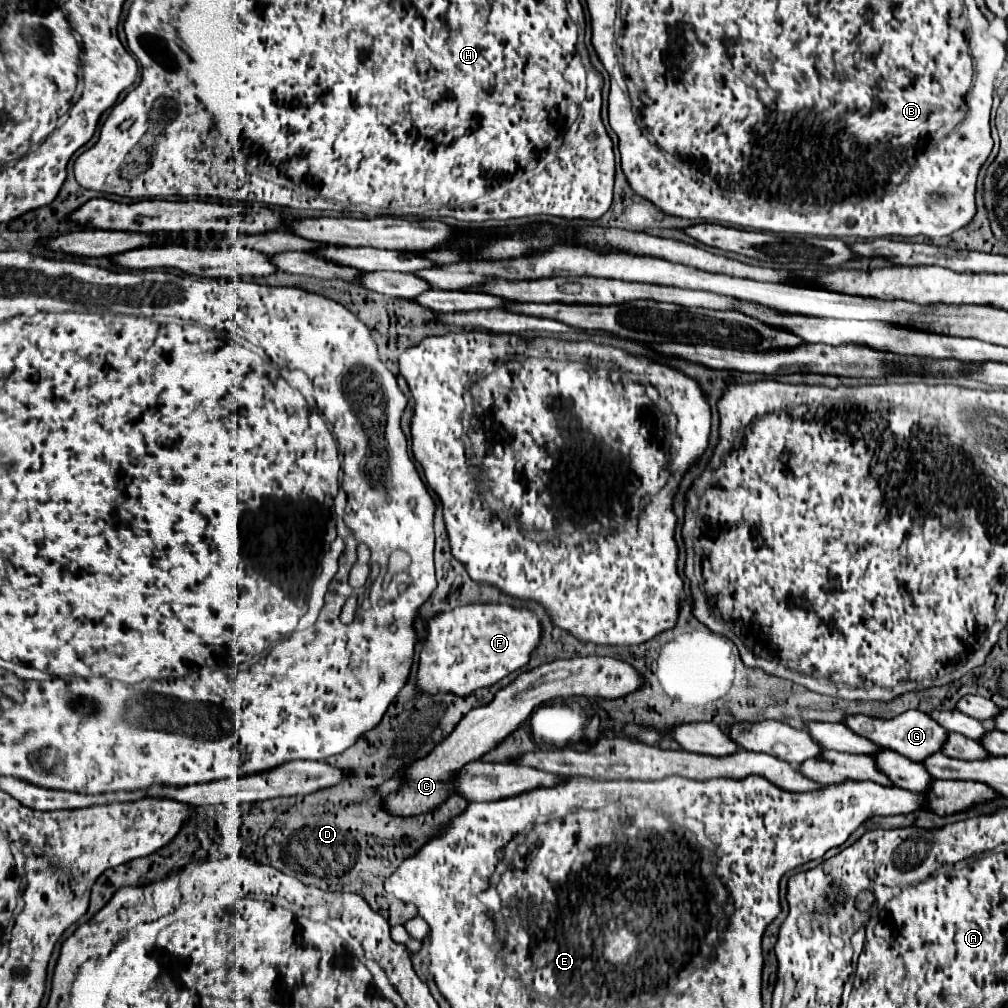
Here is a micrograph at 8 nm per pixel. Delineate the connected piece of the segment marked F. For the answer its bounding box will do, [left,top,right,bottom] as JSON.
[416,603,542,697]

